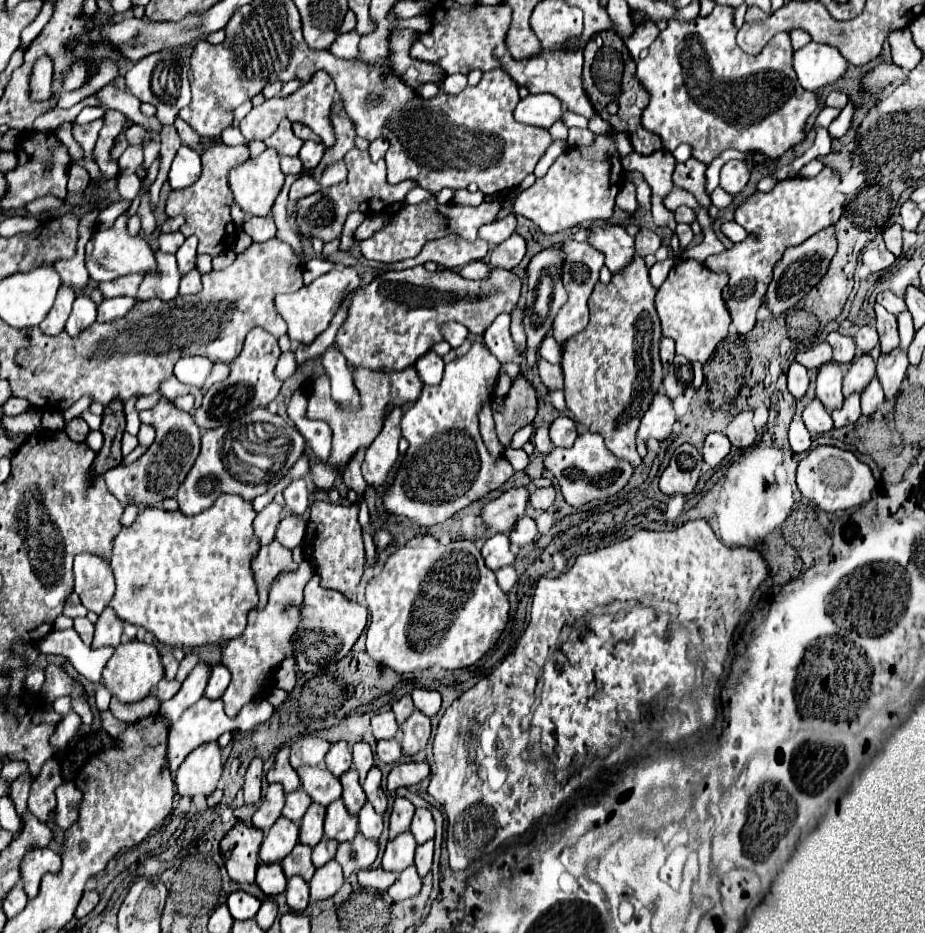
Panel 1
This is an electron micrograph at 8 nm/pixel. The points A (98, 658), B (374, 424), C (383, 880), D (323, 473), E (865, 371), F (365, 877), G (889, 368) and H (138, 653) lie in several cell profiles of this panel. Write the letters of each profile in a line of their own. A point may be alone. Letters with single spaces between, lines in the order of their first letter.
A
B D
C F
E
G
H

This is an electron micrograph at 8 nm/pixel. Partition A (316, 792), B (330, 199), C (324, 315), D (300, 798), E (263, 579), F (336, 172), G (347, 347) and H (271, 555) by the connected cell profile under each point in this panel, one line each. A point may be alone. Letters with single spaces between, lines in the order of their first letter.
A
B
C
D
E H
F
G

